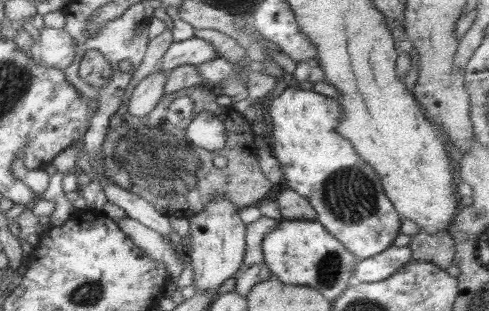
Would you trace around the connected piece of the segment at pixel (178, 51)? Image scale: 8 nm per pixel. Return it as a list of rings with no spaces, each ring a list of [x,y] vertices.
[[[194,36],[182,42],[173,42],[164,53],[158,70],[169,74],[177,66],[191,64],[196,67],[216,58],[217,55],[218,51],[212,43]]]

